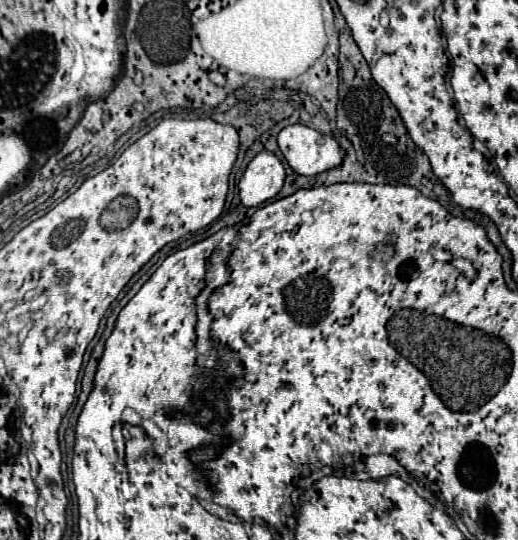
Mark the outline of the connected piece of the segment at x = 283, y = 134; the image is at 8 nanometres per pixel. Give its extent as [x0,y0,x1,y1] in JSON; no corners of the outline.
[277,126,343,176]

